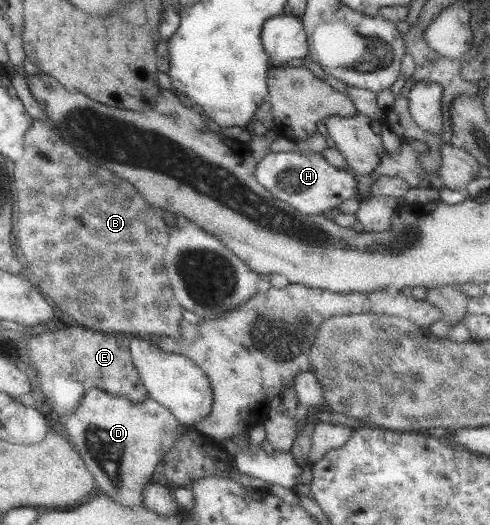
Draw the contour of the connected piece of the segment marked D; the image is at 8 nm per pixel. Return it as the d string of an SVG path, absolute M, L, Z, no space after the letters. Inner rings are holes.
M87 388L79 406L65 418L63 430L93 475L96 488L113 503L126 508L142 504L144 486L156 479L155 464L173 447L181 429L188 428L151 398L133 404L127 398L111 396L103 388Z

